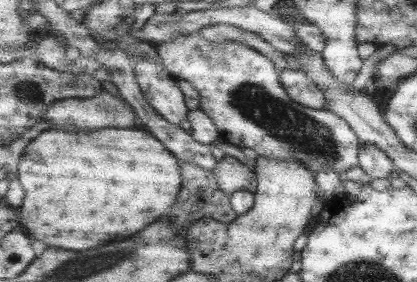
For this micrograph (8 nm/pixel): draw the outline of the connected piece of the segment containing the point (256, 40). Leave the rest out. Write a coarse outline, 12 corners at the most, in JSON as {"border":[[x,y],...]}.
{"border":[[210,25],[200,29],[208,43],[244,43],[270,61],[280,71],[288,69],[286,55],[262,37],[234,27]]}

